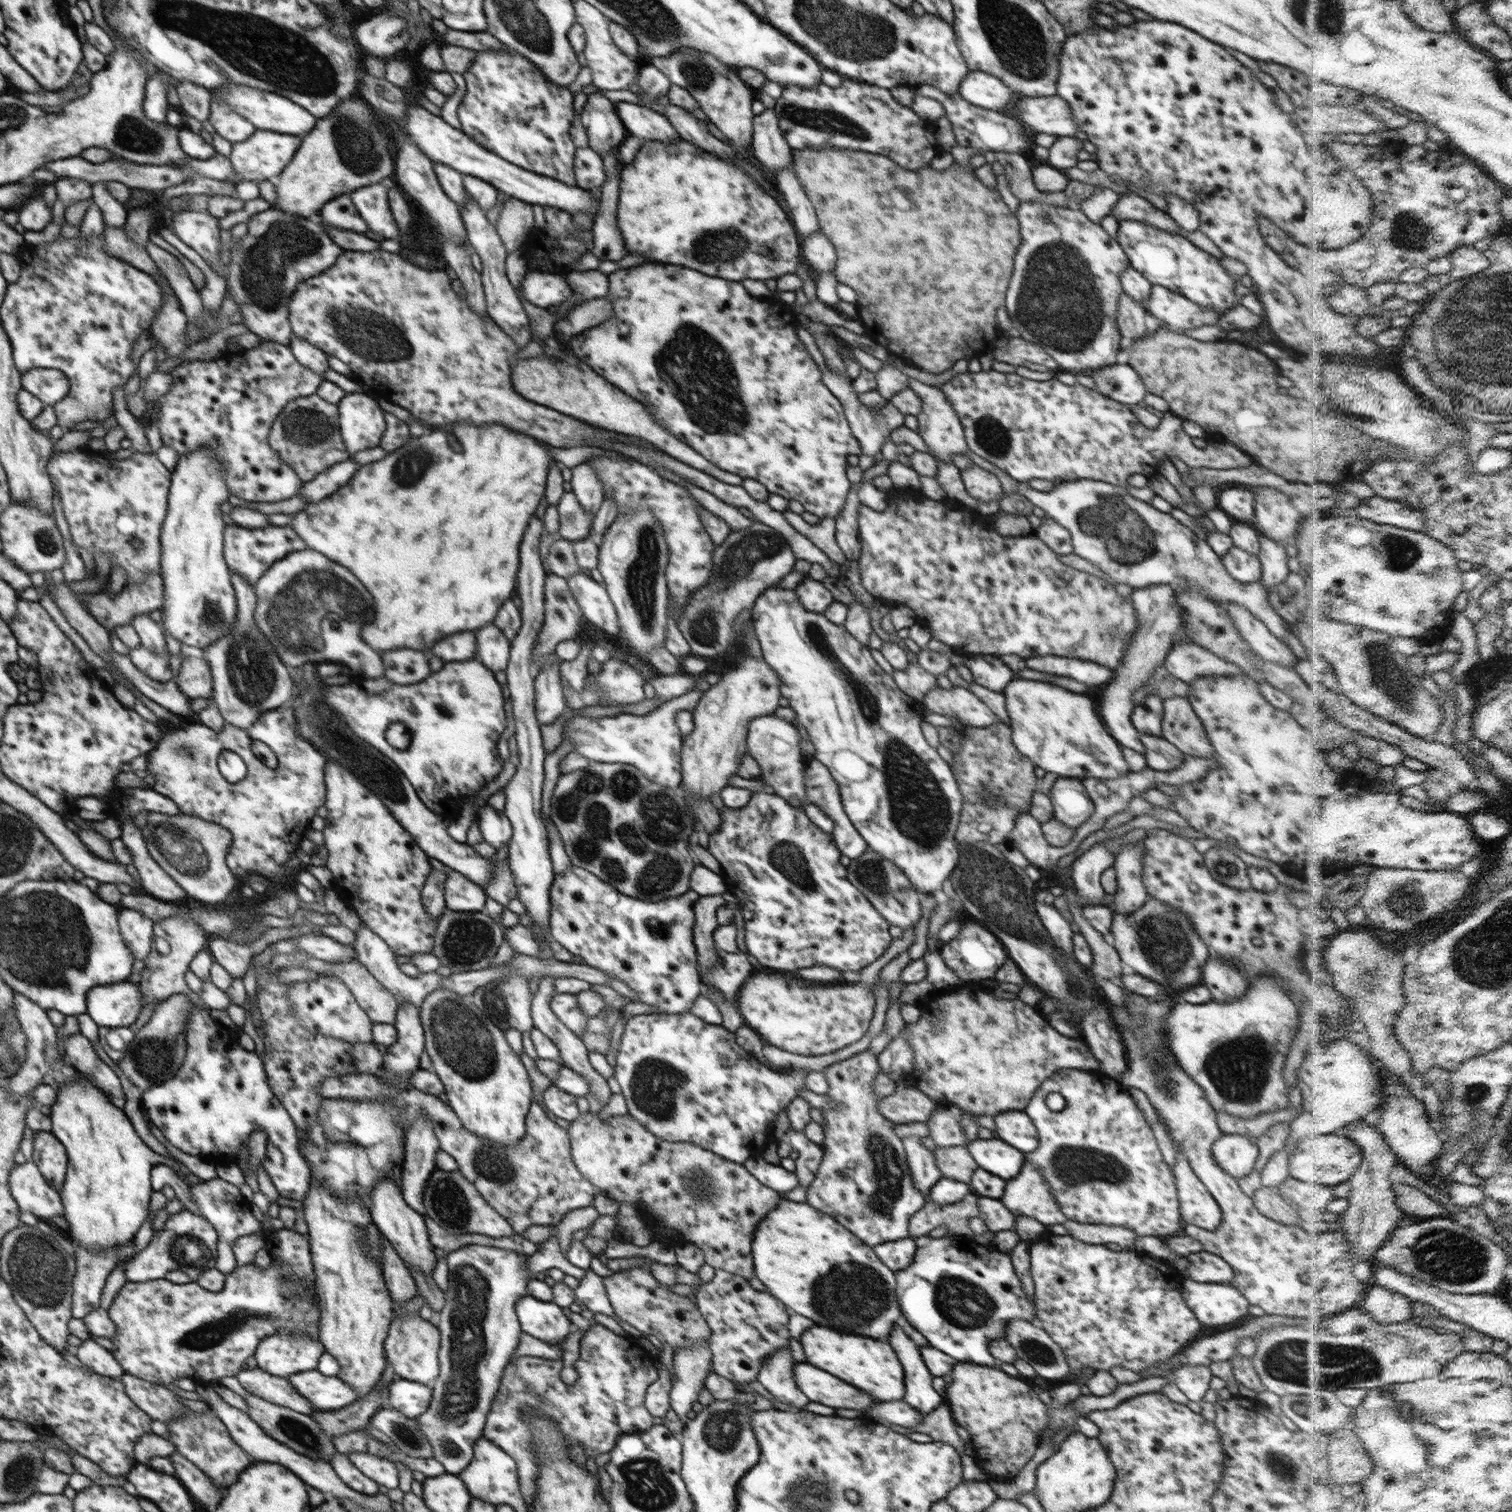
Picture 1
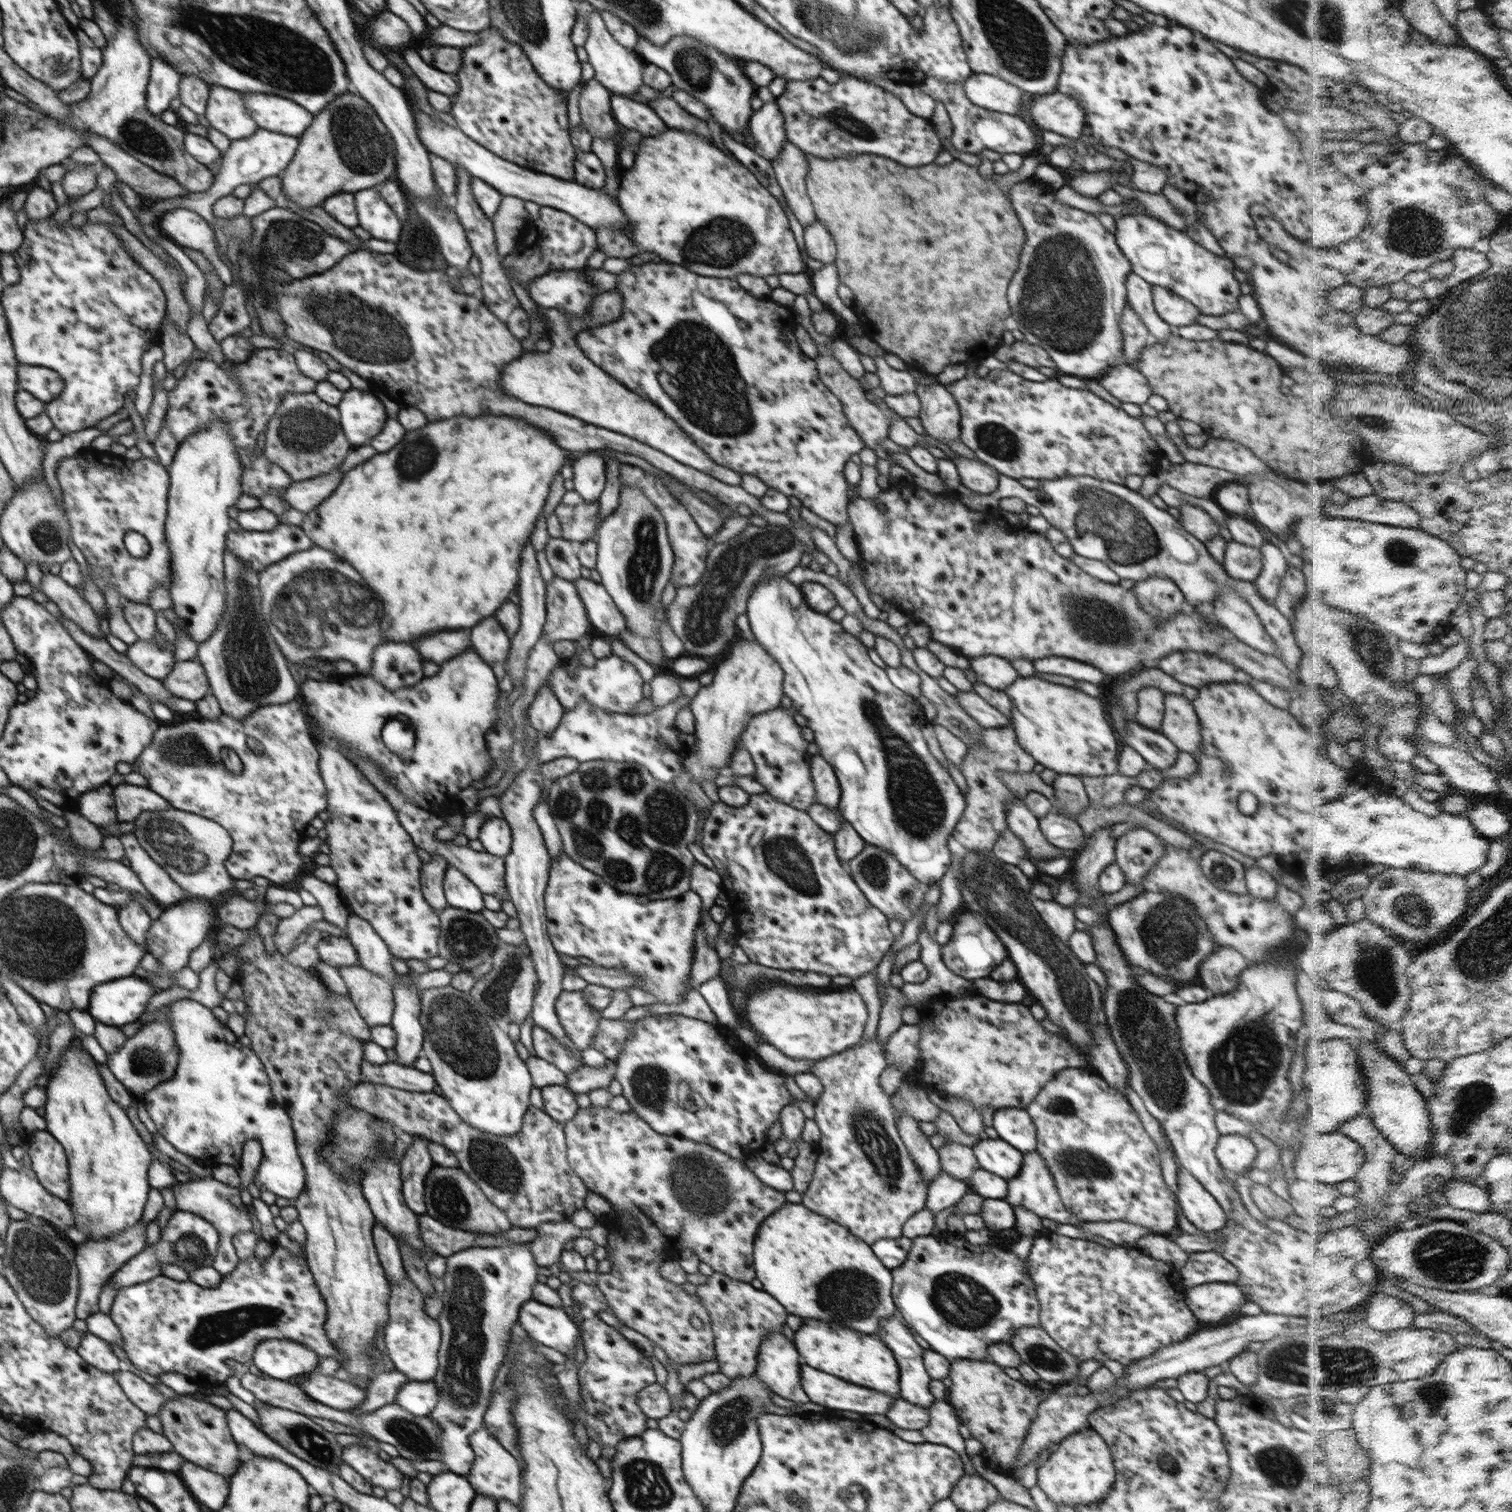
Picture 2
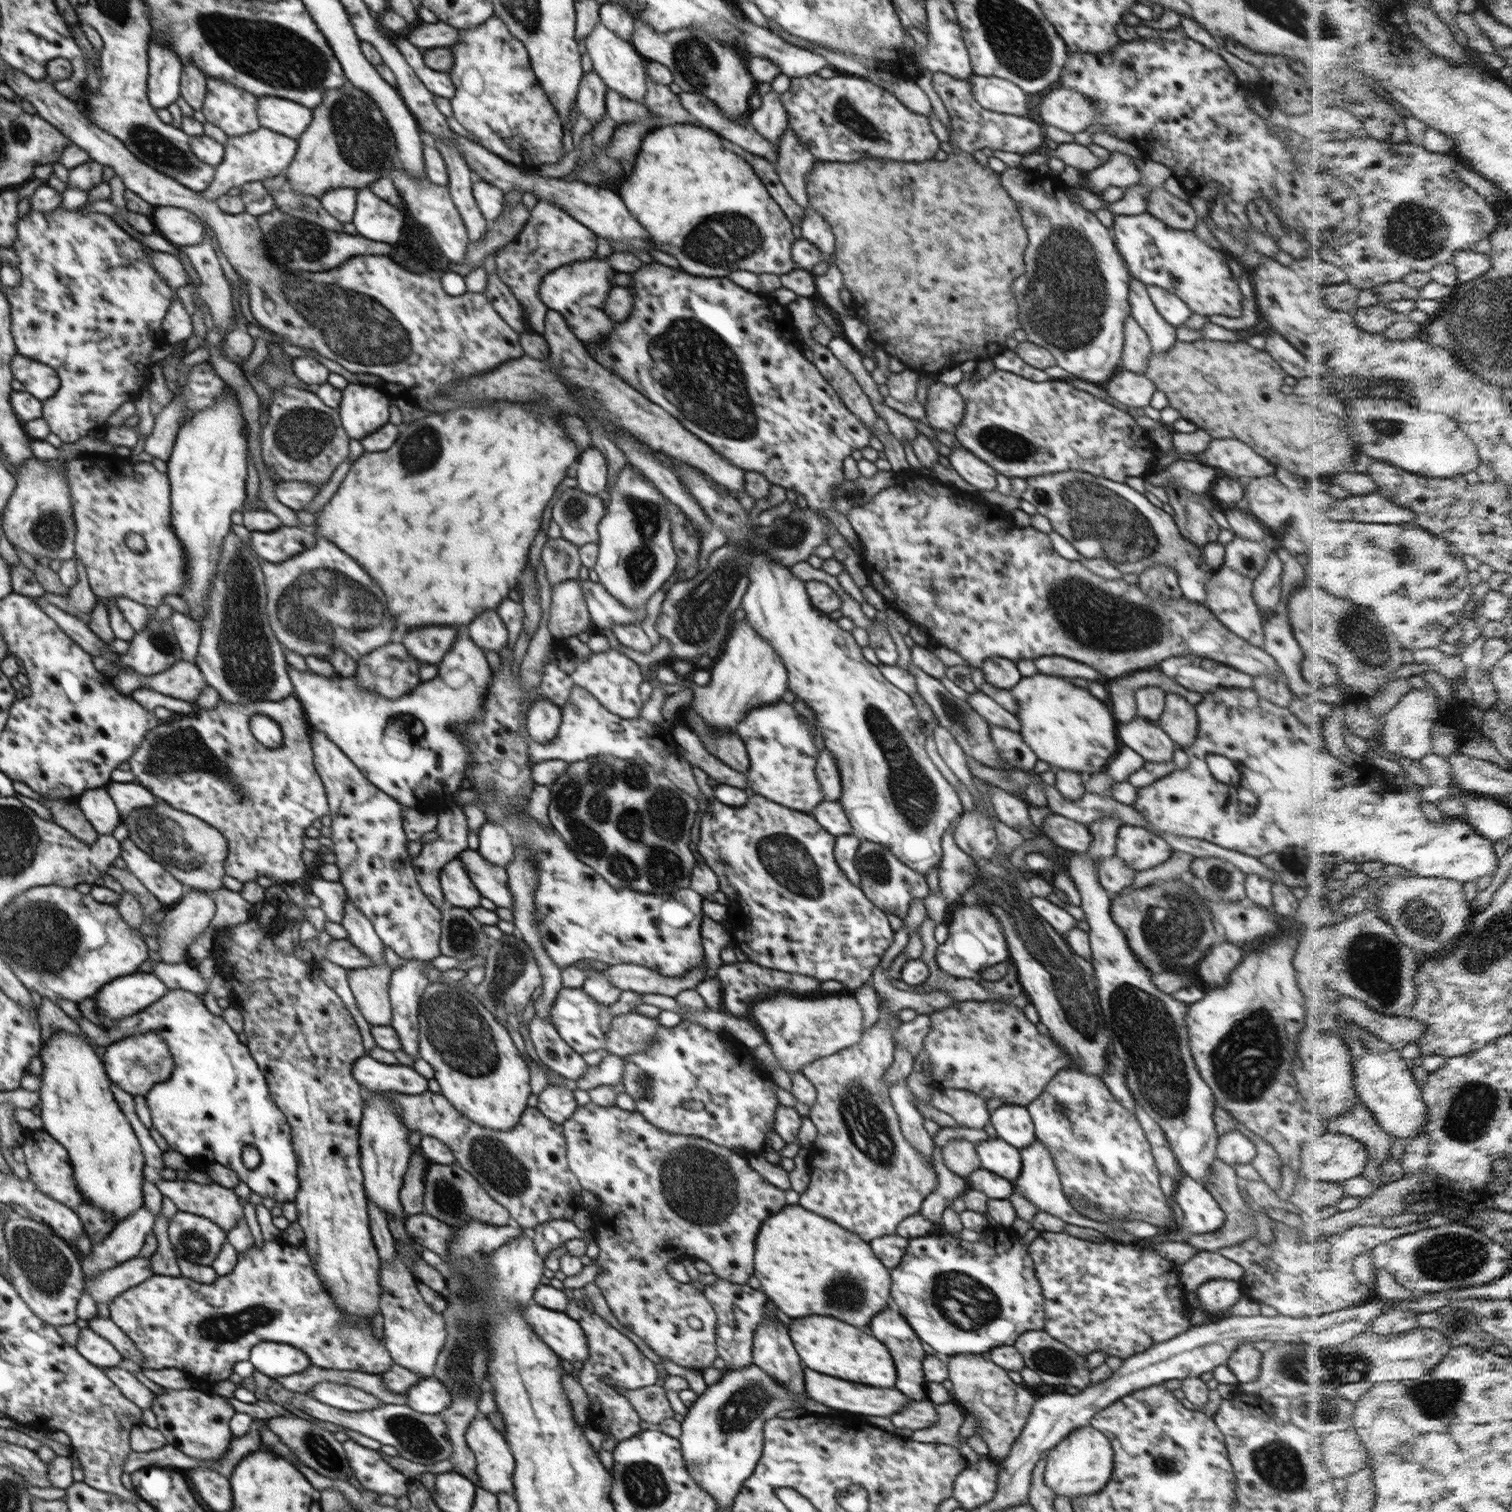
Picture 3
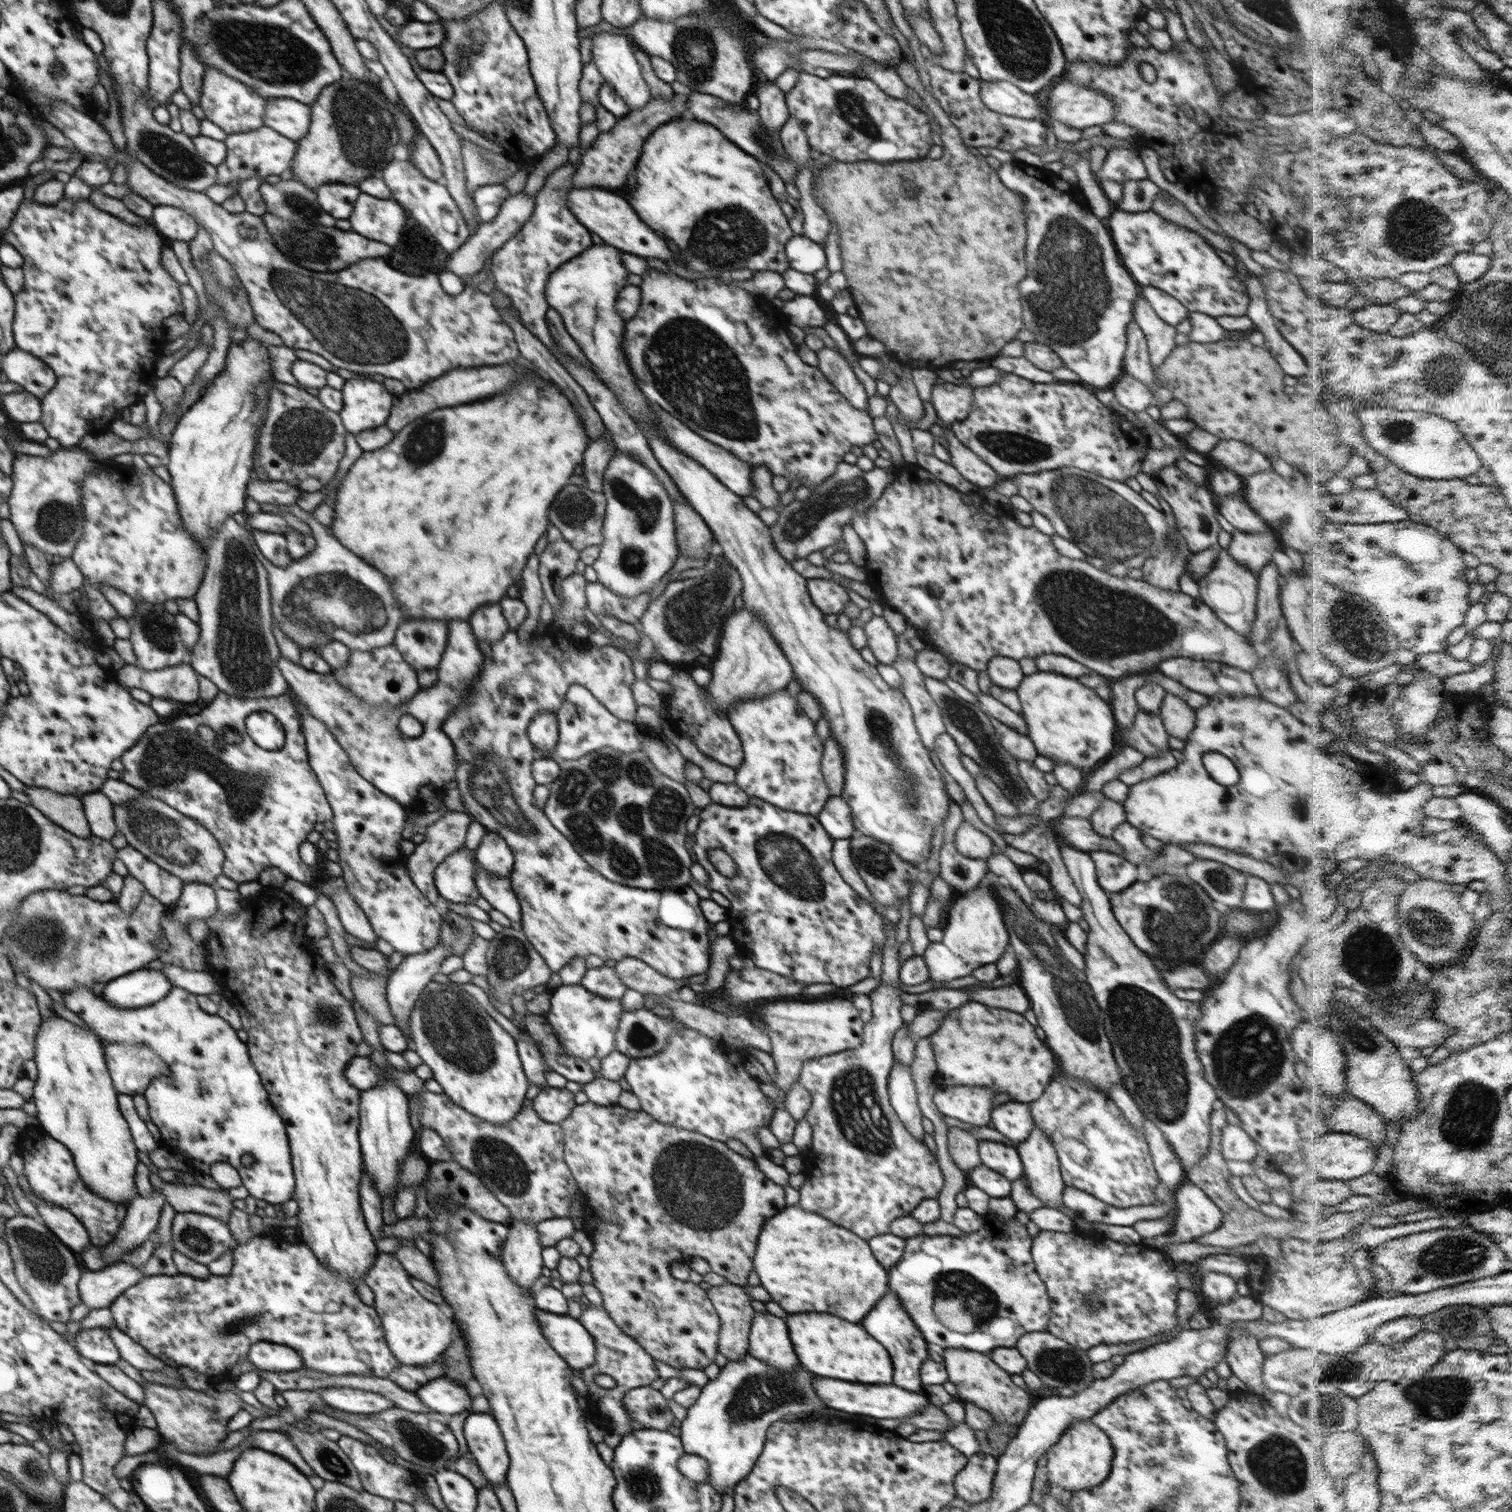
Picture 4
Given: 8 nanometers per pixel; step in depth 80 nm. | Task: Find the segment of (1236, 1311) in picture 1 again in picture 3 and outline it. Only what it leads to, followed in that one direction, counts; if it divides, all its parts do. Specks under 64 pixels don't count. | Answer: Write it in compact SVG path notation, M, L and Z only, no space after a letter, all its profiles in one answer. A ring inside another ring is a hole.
M1215 1278L1201 1284L1194 1290L1197 1304L1203 1312L1216 1314L1224 1312L1234 1306L1243 1295L1240 1290L1239 1281Z

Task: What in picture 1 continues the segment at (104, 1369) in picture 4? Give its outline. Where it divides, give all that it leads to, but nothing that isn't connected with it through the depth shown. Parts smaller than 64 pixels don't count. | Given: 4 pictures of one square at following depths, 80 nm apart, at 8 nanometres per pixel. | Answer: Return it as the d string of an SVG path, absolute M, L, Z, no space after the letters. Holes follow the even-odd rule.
M124 1374L120 1381L128 1397L153 1420L166 1423L180 1417L182 1413L188 1413L189 1408L178 1402L173 1392L162 1385L132 1377L130 1374Z

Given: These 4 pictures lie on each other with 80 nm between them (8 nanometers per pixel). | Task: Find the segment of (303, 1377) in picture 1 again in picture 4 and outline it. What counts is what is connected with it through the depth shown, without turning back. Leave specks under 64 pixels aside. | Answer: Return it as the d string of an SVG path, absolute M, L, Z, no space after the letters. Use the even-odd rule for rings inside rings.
M326 1387L320 1393L322 1401L334 1409L350 1414L380 1414L396 1408L384 1396L366 1390L347 1387Z

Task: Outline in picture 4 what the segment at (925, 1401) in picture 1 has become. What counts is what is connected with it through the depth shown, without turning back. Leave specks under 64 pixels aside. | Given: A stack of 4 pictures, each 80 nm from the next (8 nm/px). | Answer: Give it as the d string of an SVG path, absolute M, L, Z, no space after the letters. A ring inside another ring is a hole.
M891 1290L887 1291L884 1298L874 1306L874 1310L864 1318L864 1328L890 1352L890 1358L894 1362L894 1384L904 1386L904 1390L922 1392L920 1368L930 1358L927 1344L920 1329L914 1324L907 1310L904 1310L903 1303Z

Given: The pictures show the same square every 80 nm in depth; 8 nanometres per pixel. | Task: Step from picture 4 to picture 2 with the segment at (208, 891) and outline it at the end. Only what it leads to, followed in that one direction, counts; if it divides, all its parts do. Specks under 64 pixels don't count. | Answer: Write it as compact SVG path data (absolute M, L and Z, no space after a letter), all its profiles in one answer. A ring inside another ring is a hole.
M192 898L183 904L169 906L157 921L151 924L150 933L147 935L146 952L150 953L160 966L159 971L149 973L146 979L153 982L152 986L158 992L173 987L175 984L173 974L188 965L190 953L202 945L204 939L211 934L214 915L210 903L204 899ZM160 940L162 940L162 946L158 944Z

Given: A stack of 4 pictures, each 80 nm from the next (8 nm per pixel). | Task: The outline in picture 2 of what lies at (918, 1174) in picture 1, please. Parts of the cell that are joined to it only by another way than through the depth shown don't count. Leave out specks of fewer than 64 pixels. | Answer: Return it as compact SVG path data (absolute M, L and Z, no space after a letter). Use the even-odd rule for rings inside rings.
M901 1114L897 1119L899 1135L911 1154L916 1167L920 1168L920 1173L924 1180L934 1180L940 1175L941 1165L939 1154L928 1140L928 1135L924 1135L918 1127L918 1122L913 1116Z

